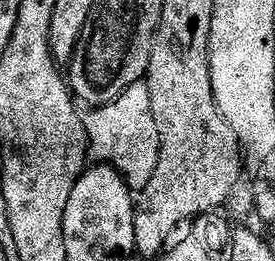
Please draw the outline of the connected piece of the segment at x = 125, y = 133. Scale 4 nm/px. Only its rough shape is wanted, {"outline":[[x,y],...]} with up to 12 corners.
{"outline":[[149,85],[83,115],[90,158],[128,187],[153,181],[161,149]]}

